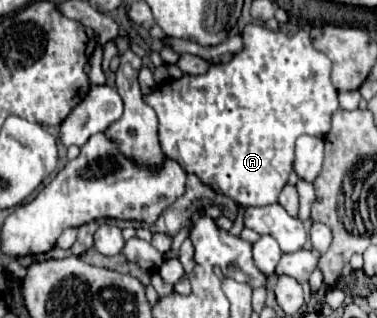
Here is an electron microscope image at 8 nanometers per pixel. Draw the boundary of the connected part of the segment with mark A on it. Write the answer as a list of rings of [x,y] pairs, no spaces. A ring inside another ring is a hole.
[[[249,24],[243,30],[245,48],[227,64],[215,64],[207,74],[183,74],[179,80],[159,84],[145,102],[159,118],[159,142],[167,158],[173,158],[185,172],[195,172],[203,184],[233,198],[241,206],[267,206],[277,202],[293,168],[295,140],[301,134],[325,136],[331,128],[331,114],[339,108],[337,90],[331,84],[331,60],[315,50],[307,32],[287,36],[265,26]]]

